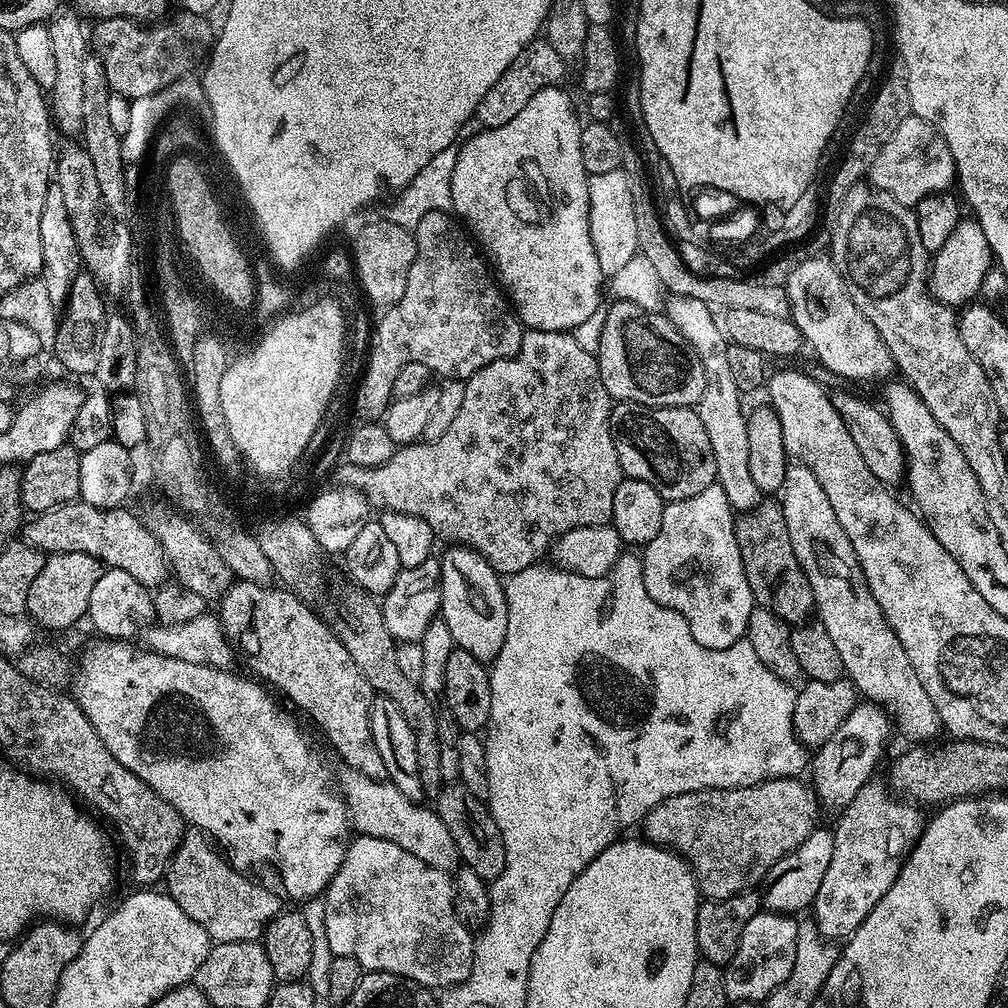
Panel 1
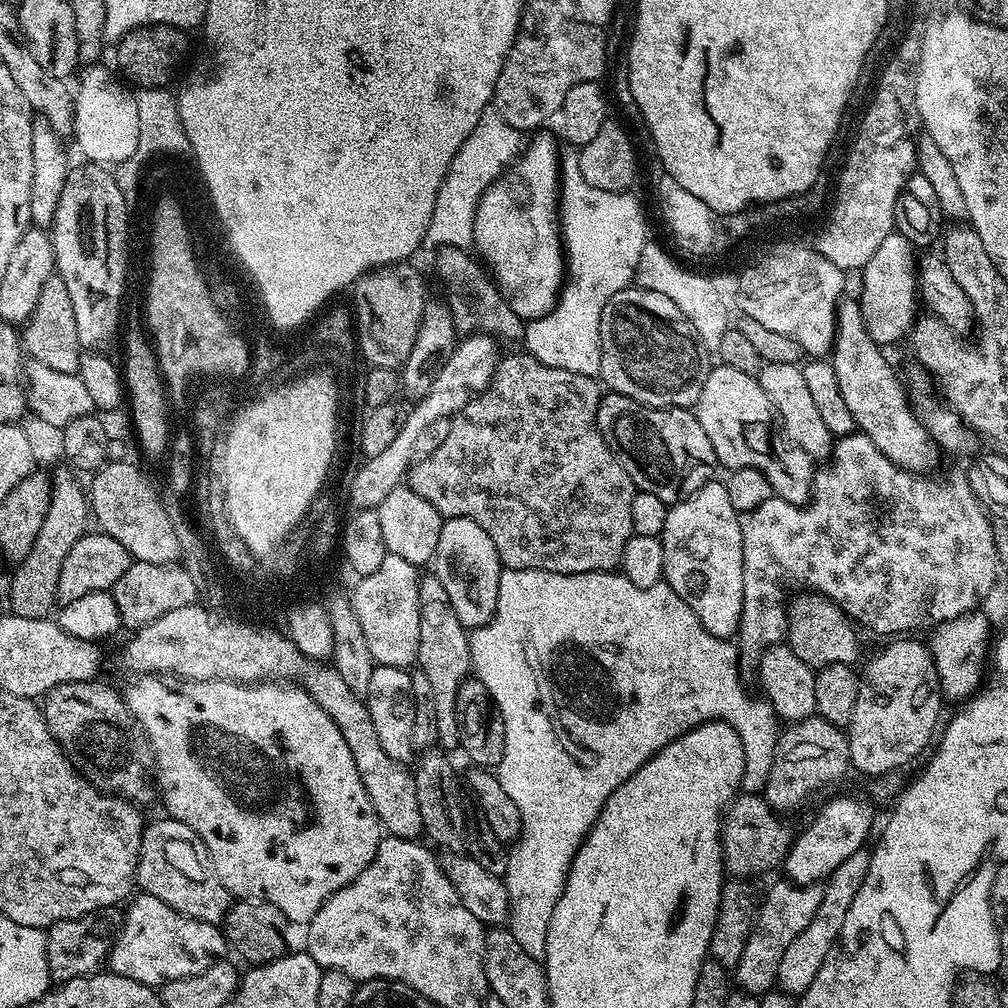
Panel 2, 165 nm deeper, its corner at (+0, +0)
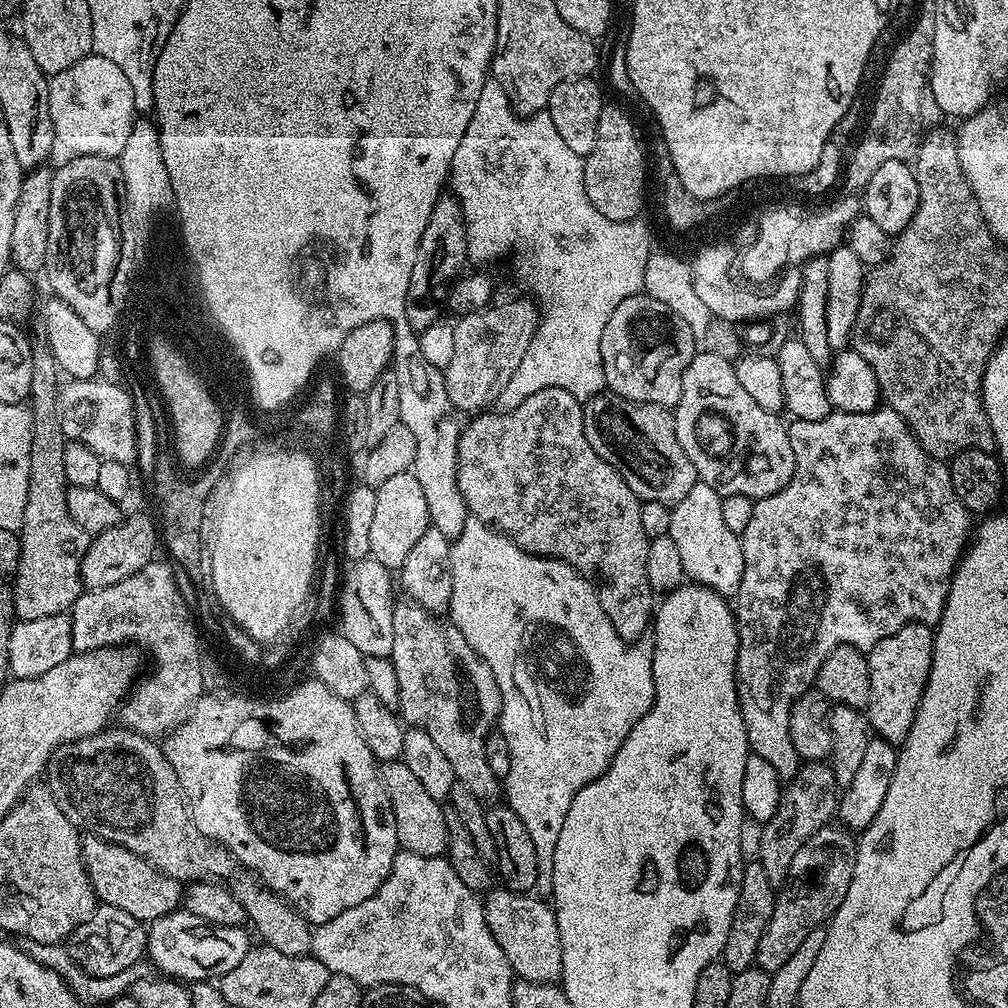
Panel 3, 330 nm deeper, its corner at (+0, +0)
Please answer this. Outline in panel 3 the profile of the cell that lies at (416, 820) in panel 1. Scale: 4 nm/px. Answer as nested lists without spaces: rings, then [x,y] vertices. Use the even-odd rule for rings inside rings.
[[[496,886],[483,897],[486,926],[494,934],[494,942],[502,946],[502,954],[510,962],[513,973],[519,979],[550,984],[560,979],[562,970],[562,942],[558,934],[558,922],[551,903],[535,900],[535,895],[511,892]]]

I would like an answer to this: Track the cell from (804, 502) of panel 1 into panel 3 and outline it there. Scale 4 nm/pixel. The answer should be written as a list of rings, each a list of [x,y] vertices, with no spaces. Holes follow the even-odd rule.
[[[697,351],[696,356],[686,366],[686,374],[682,378],[682,394],[674,409],[676,418],[676,433],[678,442],[690,458],[697,477],[703,483],[712,485],[712,489],[723,498],[742,494],[751,496],[753,501],[765,500],[774,495],[790,482],[796,469],[794,450],[790,450],[788,429],[782,423],[781,417],[775,412],[762,410],[742,385],[738,383],[733,361],[720,358],[716,354]]]

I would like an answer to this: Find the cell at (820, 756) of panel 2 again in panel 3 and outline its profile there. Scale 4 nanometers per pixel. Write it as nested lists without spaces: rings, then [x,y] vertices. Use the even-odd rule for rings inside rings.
[[[824,762],[801,763],[795,776],[787,781],[786,787],[781,791],[778,810],[769,820],[763,821],[760,832],[760,856],[758,862],[766,870],[766,878],[770,878],[773,886],[783,885],[788,879],[788,867],[794,862],[794,854],[802,850],[806,838],[825,827],[828,820],[838,812],[838,785],[832,769]]]

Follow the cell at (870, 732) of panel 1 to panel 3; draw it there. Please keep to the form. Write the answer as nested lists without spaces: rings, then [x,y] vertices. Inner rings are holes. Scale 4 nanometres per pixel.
[[[907,624],[898,630],[898,634],[882,638],[882,642],[875,644],[867,653],[870,698],[866,717],[871,731],[879,739],[899,746],[904,743],[906,734],[910,734],[910,726],[930,674],[933,635],[933,629],[927,624]]]

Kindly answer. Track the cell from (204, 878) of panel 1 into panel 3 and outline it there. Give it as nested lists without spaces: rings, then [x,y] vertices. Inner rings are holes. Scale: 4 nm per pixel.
[[[85,835],[82,843],[84,868],[88,871],[88,881],[91,882],[100,904],[126,910],[126,914],[141,922],[157,920],[181,907],[181,881],[162,874],[138,854],[111,844],[108,840],[101,840],[99,836]]]

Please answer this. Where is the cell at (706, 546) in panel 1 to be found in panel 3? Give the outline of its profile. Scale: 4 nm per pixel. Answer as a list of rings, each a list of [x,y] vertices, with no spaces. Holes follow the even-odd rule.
[[[698,482],[690,486],[690,494],[672,508],[667,536],[674,538],[674,546],[678,546],[678,554],[682,557],[682,570],[691,583],[714,590],[725,598],[735,597],[742,582],[744,555],[740,537],[726,527],[722,518],[722,498],[712,485]]]

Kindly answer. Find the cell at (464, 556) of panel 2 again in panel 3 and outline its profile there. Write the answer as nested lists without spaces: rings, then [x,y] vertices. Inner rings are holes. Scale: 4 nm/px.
[[[443,371],[432,380],[419,380],[411,389],[412,405],[400,414],[400,422],[414,434],[414,462],[410,471],[418,478],[419,485],[426,492],[426,506],[430,510],[431,527],[442,530],[448,540],[455,540],[466,526],[470,513],[462,494],[456,485],[456,455],[462,431],[461,417],[446,394]]]

